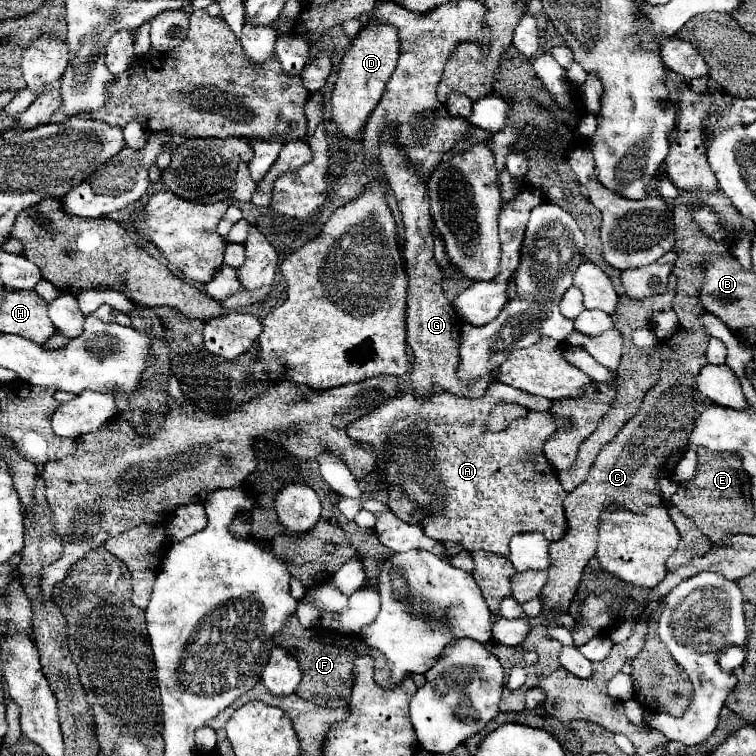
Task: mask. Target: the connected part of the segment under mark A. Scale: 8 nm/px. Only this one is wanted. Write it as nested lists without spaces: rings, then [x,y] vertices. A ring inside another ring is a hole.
[[[497,380],[489,384],[485,396],[479,400],[457,398],[443,390],[433,390],[433,394],[427,398],[415,398],[413,390],[407,388],[403,396],[391,398],[371,414],[355,420],[347,432],[357,442],[369,442],[375,446],[375,472],[379,472],[387,486],[401,484],[407,496],[431,514],[421,524],[427,536],[461,544],[467,552],[485,550],[507,556],[509,540],[515,534],[541,532],[549,542],[557,542],[567,534],[569,528],[563,510],[563,500],[569,496],[569,492],[565,492],[565,488],[559,484],[557,472],[551,468],[551,462],[547,462],[543,454],[545,442],[551,440],[559,430],[559,422],[551,412],[539,412],[547,408],[551,408],[551,400],[527,394]],[[497,402],[515,402],[527,406],[529,414],[525,418],[517,418],[501,432],[489,432],[485,422]]]

